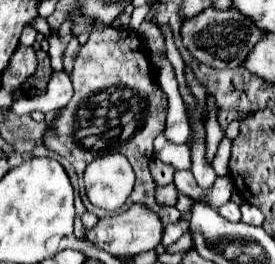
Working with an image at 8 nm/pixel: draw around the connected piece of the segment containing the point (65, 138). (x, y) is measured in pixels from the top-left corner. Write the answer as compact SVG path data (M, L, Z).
M104 28L90 32L88 42L76 56L70 76L74 84L74 96L68 106L64 106L48 124L44 132L44 146L66 158L76 168L78 178L82 178L86 166L98 156L114 152L124 154L134 168L136 184L120 212L126 212L132 204L144 204L148 210L160 216L162 224L174 224L182 220L182 214L176 208L160 208L156 204L156 184L148 168L154 156L152 142L164 130L168 102L164 92L156 88L154 74L146 74L144 58L146 54L142 48L142 40L132 30Z

